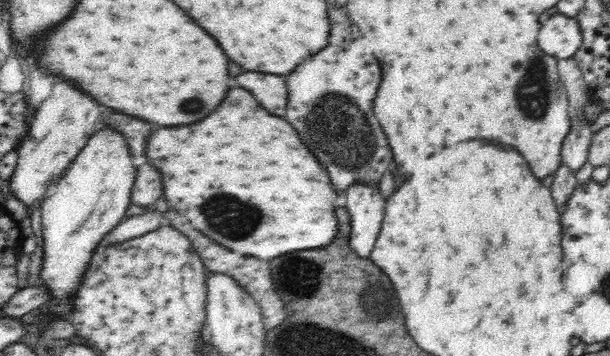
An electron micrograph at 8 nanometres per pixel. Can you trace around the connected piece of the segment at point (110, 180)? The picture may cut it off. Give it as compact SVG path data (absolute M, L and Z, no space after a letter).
M103 121L90 136L78 157L68 167L68 171L58 181L51 192L39 202L42 211L42 233L44 243L44 263L41 272L42 281L52 286L56 301L60 303L51 315L66 315L69 310L69 295L79 285L79 277L86 269L99 241L126 216L126 211L132 201L132 191L136 185L138 169L132 159L132 149L128 137L122 130L112 126L110 122Z

